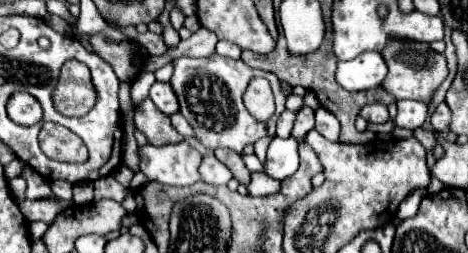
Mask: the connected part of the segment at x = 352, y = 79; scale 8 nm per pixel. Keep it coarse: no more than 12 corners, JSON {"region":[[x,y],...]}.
{"region":[[381,53],[339,61],[337,83],[349,91],[379,87],[387,75]]}

